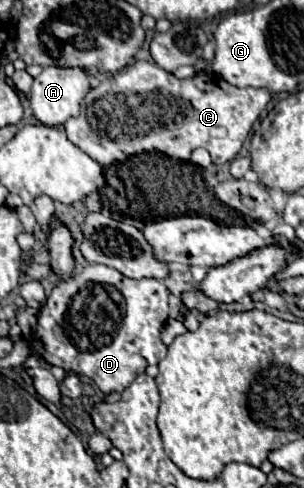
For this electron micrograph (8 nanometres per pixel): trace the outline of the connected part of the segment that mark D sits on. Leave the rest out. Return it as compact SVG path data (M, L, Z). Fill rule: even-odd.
M89 265L81 273L55 285L47 301L39 311L39 325L33 335L35 351L49 363L59 365L65 371L89 377L97 389L105 395L117 391L121 393L129 387L137 375L145 373L147 365L157 365L167 355L167 345L161 341L159 333L169 317L169 289L157 279L129 279L107 265ZM119 293L121 299L113 299Z

